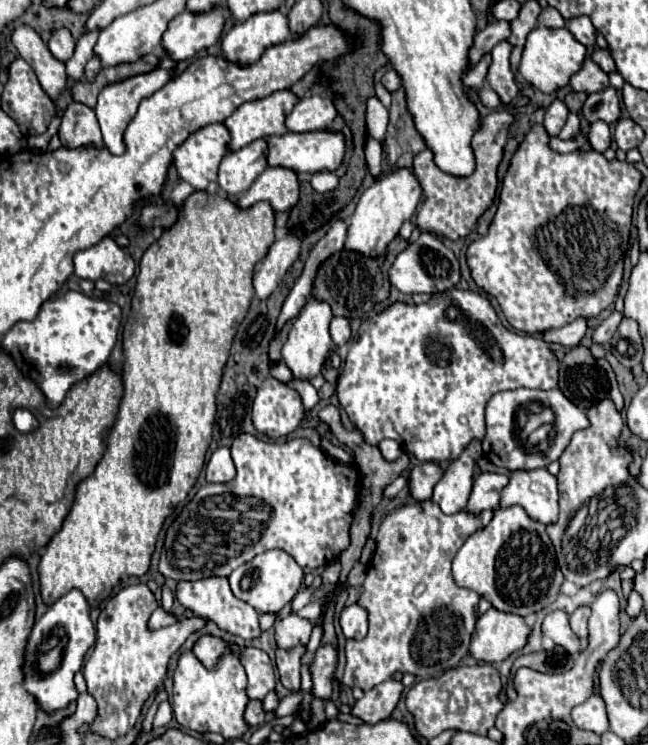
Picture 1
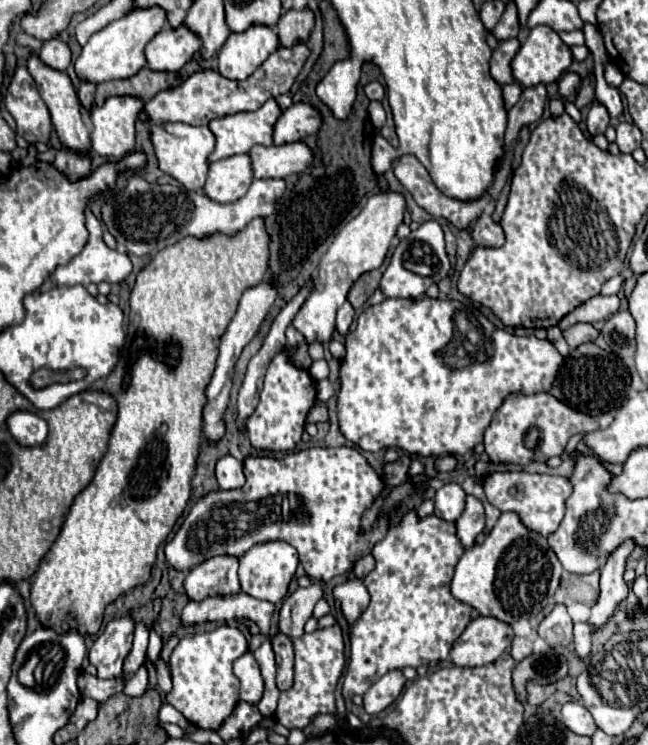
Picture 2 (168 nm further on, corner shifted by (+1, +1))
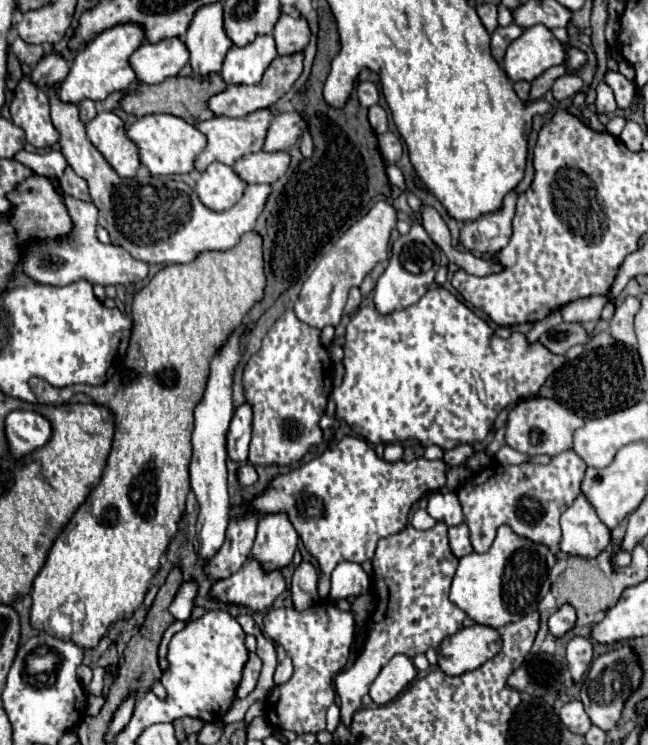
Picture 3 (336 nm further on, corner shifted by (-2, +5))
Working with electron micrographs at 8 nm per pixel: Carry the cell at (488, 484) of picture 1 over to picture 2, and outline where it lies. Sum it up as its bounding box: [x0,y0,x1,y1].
[456,496,484,550]

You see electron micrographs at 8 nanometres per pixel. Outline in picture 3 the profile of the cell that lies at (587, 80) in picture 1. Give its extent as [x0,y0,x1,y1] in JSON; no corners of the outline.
[551,72,583,100]

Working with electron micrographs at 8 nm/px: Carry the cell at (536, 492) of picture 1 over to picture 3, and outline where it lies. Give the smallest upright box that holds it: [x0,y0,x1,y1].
[457,452,585,552]

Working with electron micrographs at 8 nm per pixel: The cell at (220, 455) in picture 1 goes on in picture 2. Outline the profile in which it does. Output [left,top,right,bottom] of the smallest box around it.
[216,456,246,490]

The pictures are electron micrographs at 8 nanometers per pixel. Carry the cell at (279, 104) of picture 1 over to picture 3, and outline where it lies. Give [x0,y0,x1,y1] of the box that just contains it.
[195,108,273,172]

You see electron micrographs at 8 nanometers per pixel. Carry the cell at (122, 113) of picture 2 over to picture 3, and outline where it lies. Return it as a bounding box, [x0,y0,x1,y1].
[87,112,139,178]

